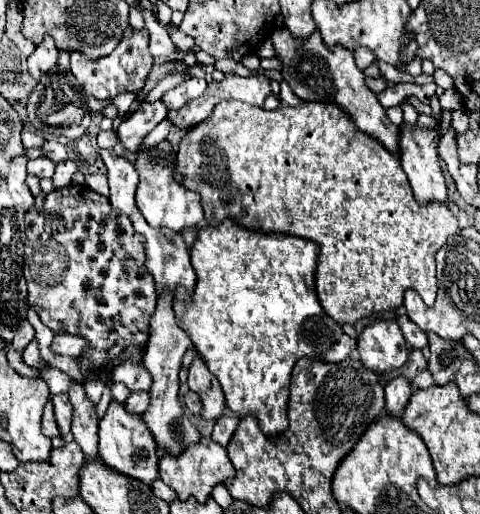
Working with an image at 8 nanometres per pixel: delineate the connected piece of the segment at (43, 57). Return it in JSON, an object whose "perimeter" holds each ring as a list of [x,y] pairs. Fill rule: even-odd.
{"perimeter":[[[44,36],[44,40],[36,46],[36,50],[28,56],[28,72],[34,80],[40,80],[44,72],[48,72],[58,62],[58,48],[52,36]]]}

